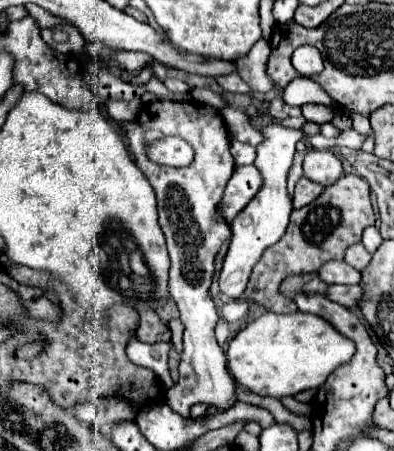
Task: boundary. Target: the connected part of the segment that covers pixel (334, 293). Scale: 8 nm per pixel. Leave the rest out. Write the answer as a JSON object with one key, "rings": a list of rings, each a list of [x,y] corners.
{"rings":[[[356,284],[356,286],[330,286],[328,298],[354,310],[354,308],[358,308],[360,300],[364,298],[364,288],[360,284]]]}

